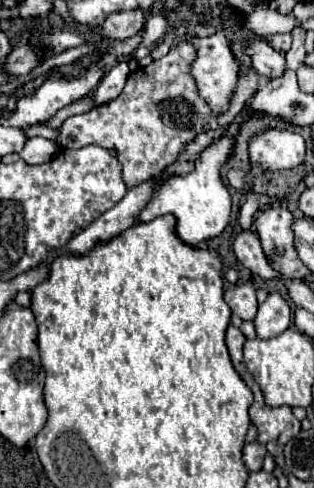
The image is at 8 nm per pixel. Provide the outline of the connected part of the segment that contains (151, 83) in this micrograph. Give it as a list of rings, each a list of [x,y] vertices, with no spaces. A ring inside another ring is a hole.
[[[181,41],[171,47],[163,59],[153,61],[147,67],[139,67],[129,75],[125,89],[117,99],[67,119],[61,125],[61,145],[67,149],[99,145],[103,149],[117,151],[117,161],[123,167],[121,175],[127,189],[133,189],[159,175],[165,167],[177,161],[183,147],[197,135],[209,129],[225,129],[232,123],[245,107],[247,99],[251,99],[261,85],[261,75],[257,71],[249,69],[239,73],[239,83],[232,94],[228,111],[215,115],[207,101],[199,95],[197,83],[191,77],[195,57],[197,49],[191,43]]]

